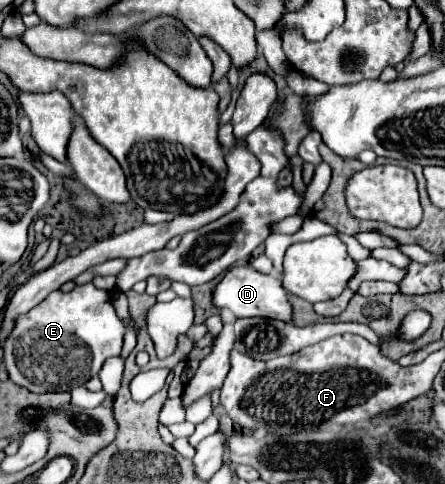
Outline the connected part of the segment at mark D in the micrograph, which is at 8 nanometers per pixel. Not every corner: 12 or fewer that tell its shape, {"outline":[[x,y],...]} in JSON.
{"outline":[[232,266],[212,304],[238,318],[284,322],[292,306],[280,280]]}

